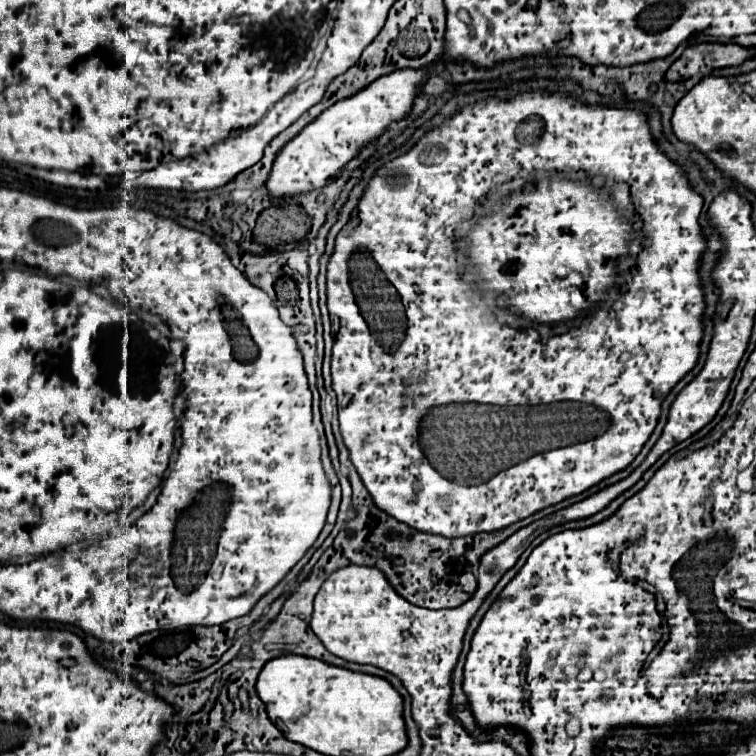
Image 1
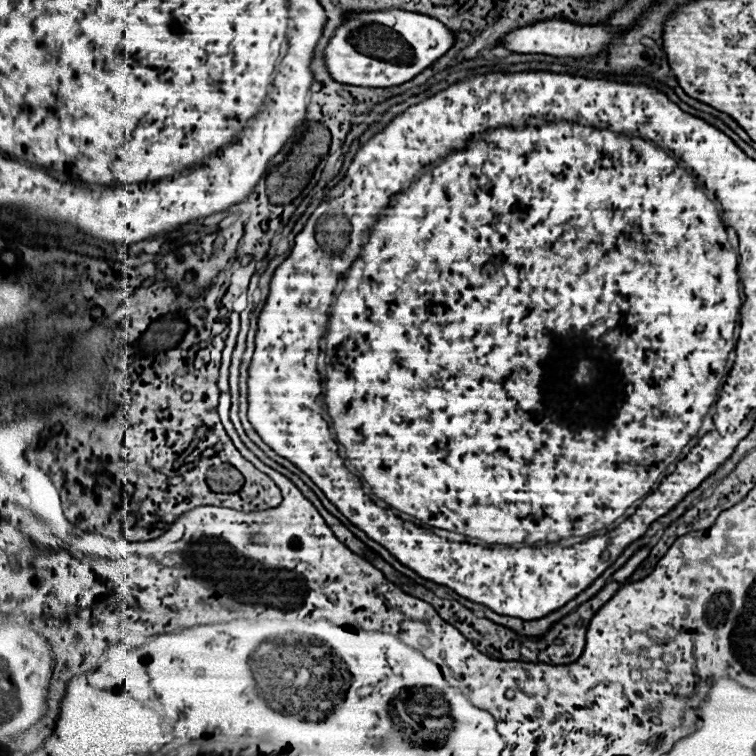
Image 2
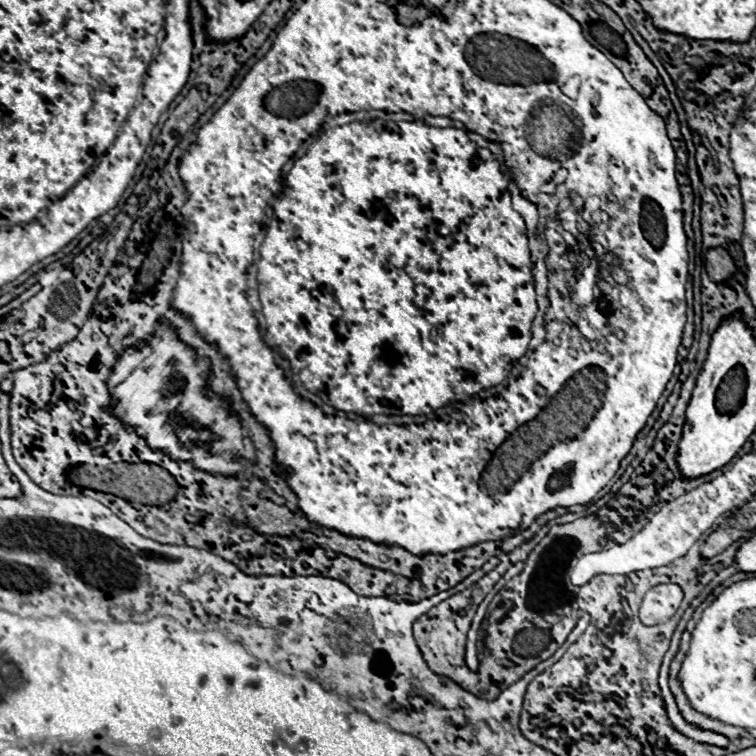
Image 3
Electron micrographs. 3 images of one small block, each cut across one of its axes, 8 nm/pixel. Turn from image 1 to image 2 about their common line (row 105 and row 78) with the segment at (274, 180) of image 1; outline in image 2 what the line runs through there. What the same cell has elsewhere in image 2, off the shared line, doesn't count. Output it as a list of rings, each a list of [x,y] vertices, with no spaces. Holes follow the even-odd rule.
[[[376,10],[354,14],[336,30],[324,50],[330,76],[342,84],[390,88],[410,82],[454,46],[454,32],[440,20],[408,10]]]

